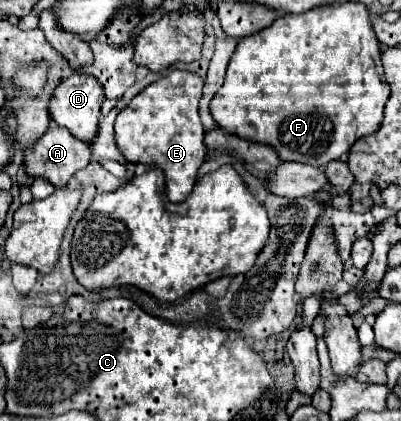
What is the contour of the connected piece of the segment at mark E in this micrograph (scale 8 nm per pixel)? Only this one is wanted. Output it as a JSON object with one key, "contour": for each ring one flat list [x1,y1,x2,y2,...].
{"contour":[[173,70,169,76,149,84,139,92,127,108,117,114,115,140,119,150,129,162,155,164,165,172,167,198,171,202,183,202,193,184,199,166,205,158,203,124,199,120,199,98,203,90,203,78,195,72]]}

